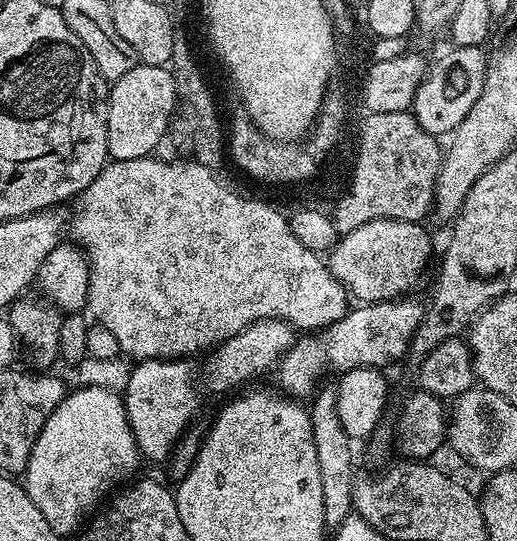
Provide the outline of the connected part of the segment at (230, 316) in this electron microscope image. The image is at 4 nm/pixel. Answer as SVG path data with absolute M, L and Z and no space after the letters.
M159 157L107 162L102 172L87 185L86 190L77 196L78 212L68 223L69 234L74 234L73 242L84 249L86 262L90 265L88 281L88 311L93 318L109 329L120 345L122 355L134 361L143 359L186 359L194 357L197 351L207 352L223 343L228 337L240 333L261 319L283 319L291 327L302 333L314 333L319 329L340 321L350 310L352 303L348 298L346 286L330 271L327 260L319 252L304 249L290 228L290 220L281 215L270 203L262 199L249 199L246 195L237 195L230 187L225 187L209 167L195 161L188 163L165 163Z

